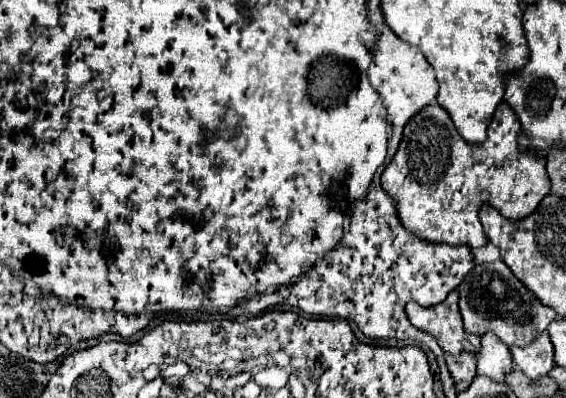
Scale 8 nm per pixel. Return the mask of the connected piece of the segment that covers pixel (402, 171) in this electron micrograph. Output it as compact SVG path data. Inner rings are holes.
M432 102L430 106L424 106L420 114L414 114L414 118L410 118L410 122L404 126L400 148L382 172L382 188L394 200L402 226L424 242L468 244L470 248L478 248L486 242L478 218L478 210L482 204L498 208L500 214L508 220L518 220L534 212L538 202L550 192L550 178L546 174L544 158L538 158L538 154L530 154L530 150L518 150L520 136L522 126L518 126L518 118L510 110L508 102L502 102L496 108L494 120L488 128L488 140L480 144L466 142L458 134L450 114L440 104Z

